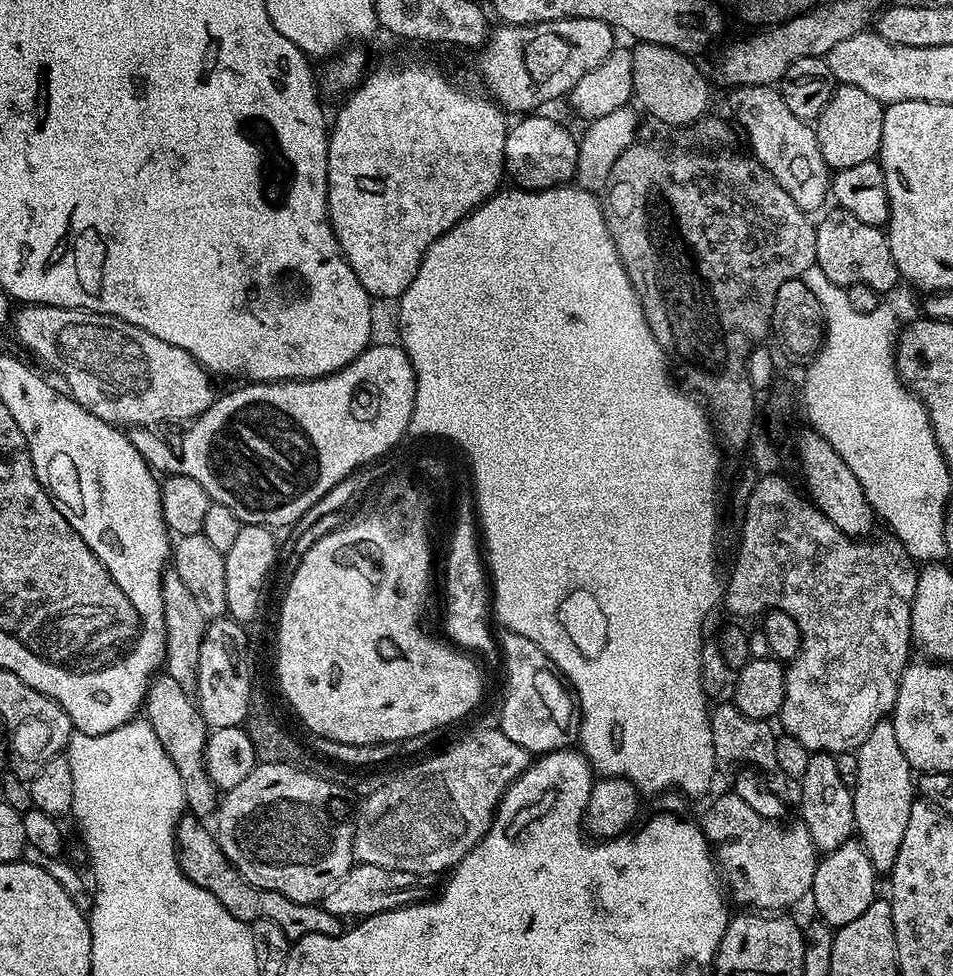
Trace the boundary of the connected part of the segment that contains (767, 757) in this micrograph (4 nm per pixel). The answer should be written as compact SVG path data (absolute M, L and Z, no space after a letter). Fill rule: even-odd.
M720 702L711 709L710 719L712 721L712 737L714 738L714 754L717 765L734 764L733 766L747 766L755 768L762 774L774 795L784 805L796 806L800 803L799 787L790 786L790 781L779 769L775 744L777 733L772 733L772 724L767 720L755 720L746 718L731 702ZM790 787L790 788L788 788Z

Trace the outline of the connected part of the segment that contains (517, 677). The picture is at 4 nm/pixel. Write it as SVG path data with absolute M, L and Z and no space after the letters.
M508 632L498 640L502 653L502 667L508 675L508 685L504 688L504 704L499 705L501 712L500 731L510 738L510 742L518 742L529 754L557 752L563 748L571 748L580 739L580 710L569 685L562 679L559 671L550 663L548 655L530 638L520 636L516 632Z

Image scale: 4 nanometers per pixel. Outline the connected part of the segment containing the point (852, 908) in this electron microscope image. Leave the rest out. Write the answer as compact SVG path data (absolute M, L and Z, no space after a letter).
M849 842L838 850L827 853L817 863L810 900L816 903L816 912L821 921L835 930L846 926L846 922L854 922L878 899L876 892L878 873L870 862L863 844Z

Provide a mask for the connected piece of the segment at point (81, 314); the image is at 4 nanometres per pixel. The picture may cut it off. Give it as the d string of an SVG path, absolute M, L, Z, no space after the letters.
M29 304L15 313L16 336L46 367L68 383L67 391L87 412L113 426L155 426L162 422L191 422L211 406L218 392L212 389L210 373L186 350L154 338L146 330L117 316L87 312L85 308L59 308Z

